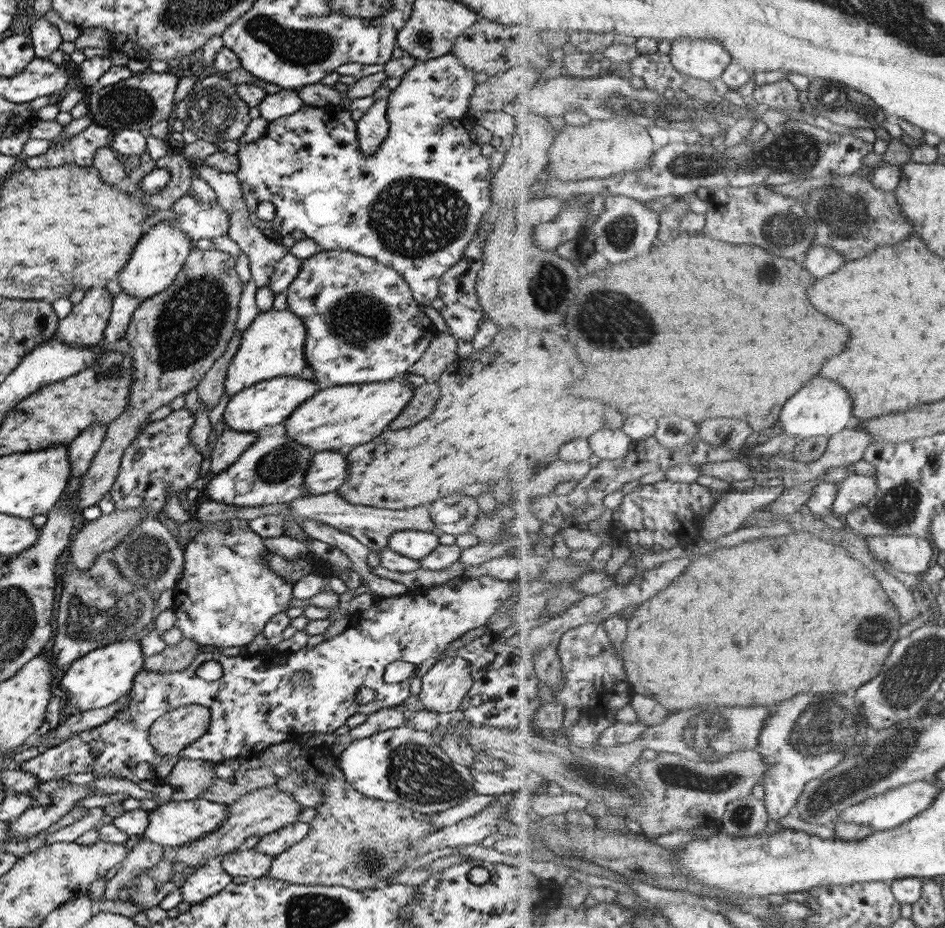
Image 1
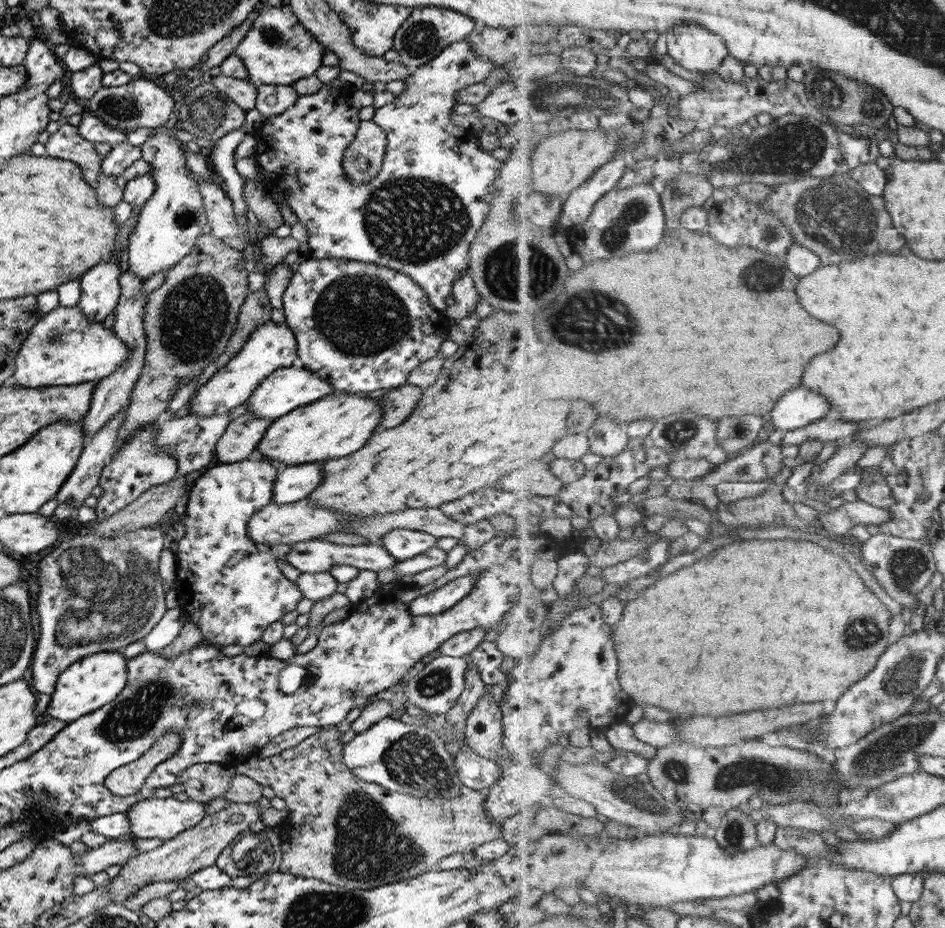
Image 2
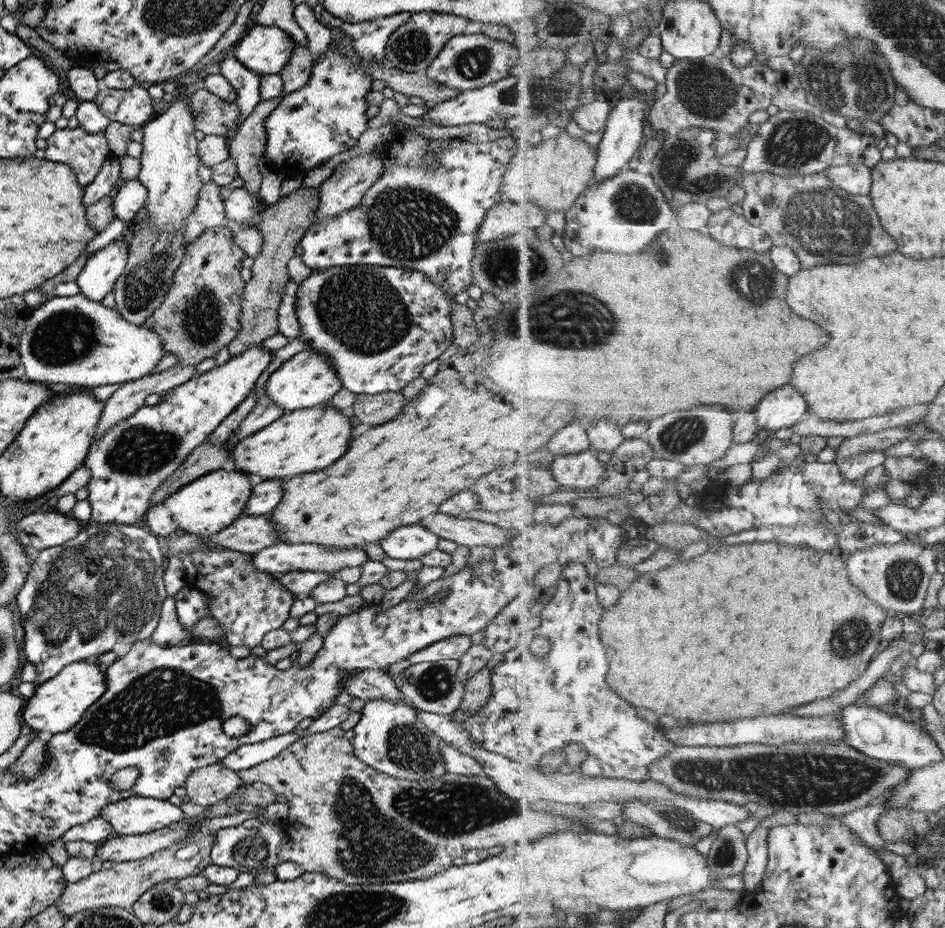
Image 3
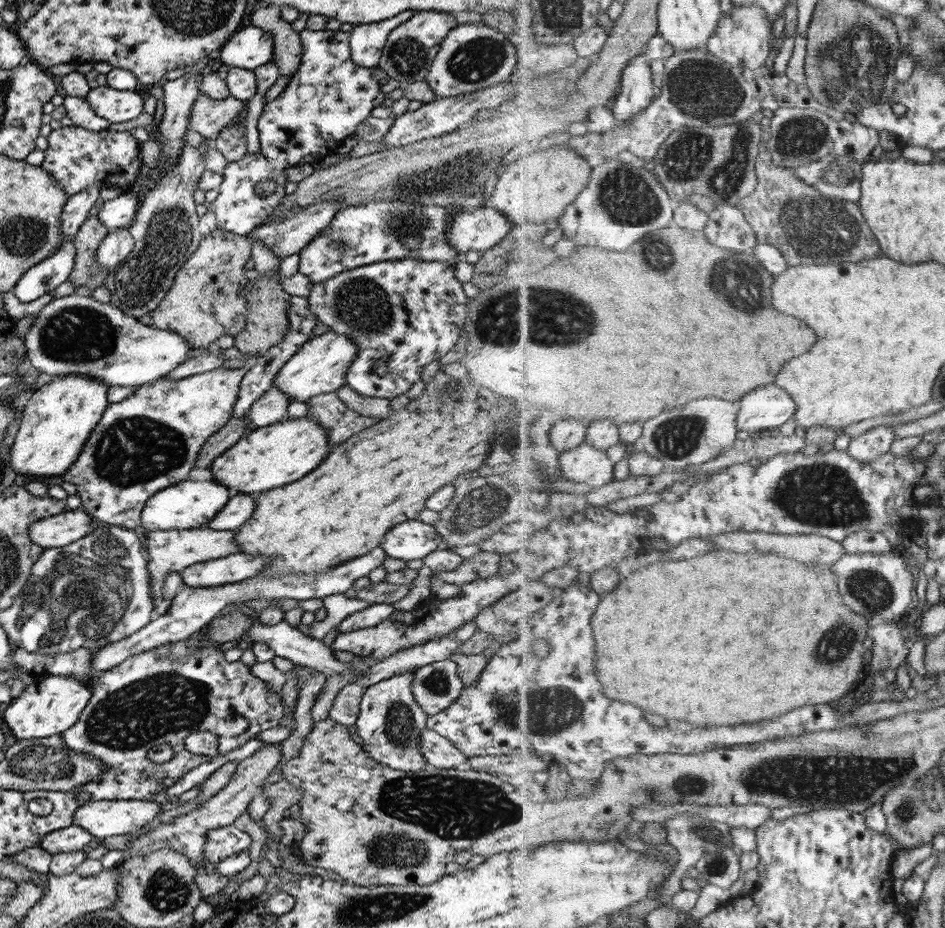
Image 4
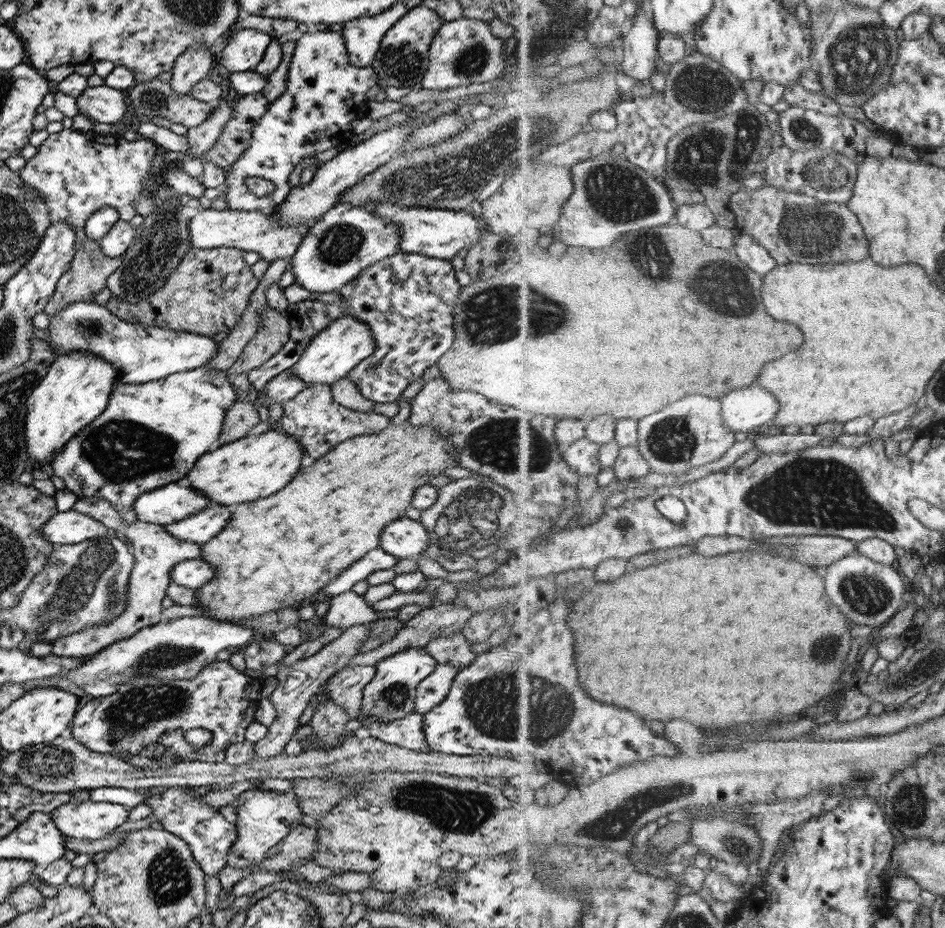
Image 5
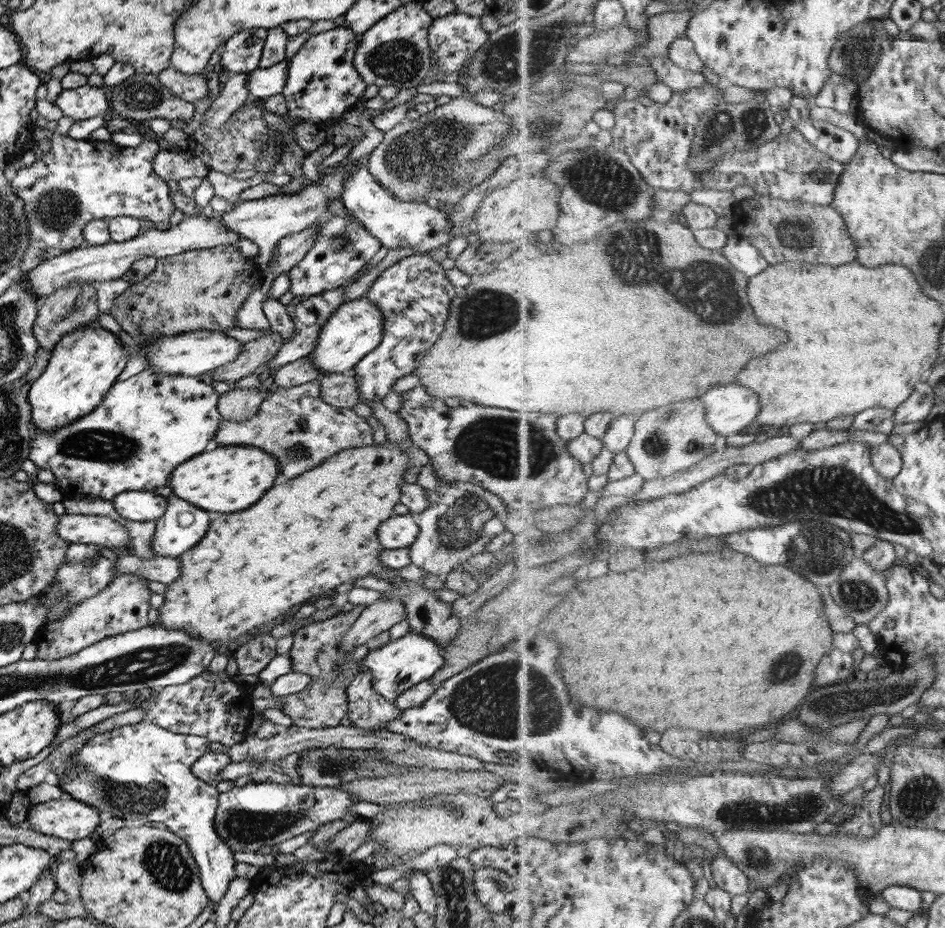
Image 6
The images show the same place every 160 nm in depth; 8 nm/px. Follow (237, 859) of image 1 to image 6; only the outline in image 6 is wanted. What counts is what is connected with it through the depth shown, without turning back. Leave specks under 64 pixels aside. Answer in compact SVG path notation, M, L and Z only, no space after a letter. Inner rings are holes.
M140 721L129 726L117 726L102 734L95 732L95 736L91 736L79 748L79 752L69 755L74 767L66 775L56 778L54 784L59 786L66 798L92 806L99 813L99 821L119 818L124 823L130 820L139 820L143 825L151 822L162 825L183 839L198 866L202 889L214 912L230 880L235 877L236 859L232 850L215 833L215 810L220 791L215 789L214 784L198 780L190 771L193 762L206 754L207 745L208 741L201 736L178 735L151 722Z

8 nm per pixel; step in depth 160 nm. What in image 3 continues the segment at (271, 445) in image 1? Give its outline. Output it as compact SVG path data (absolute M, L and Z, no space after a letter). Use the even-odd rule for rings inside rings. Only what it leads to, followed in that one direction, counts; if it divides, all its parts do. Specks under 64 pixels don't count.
M220 468L184 484L160 503L151 505L141 520L152 534L165 537L175 528L182 528L184 532L205 540L209 535L219 532L236 518L243 516L242 508L250 494L249 475L235 470L227 472ZM200 544L194 552L180 552L179 560L182 561L183 572L186 572L186 584L193 589L202 590L206 594L206 611L208 616L213 617L223 629L219 642L224 646L247 646L253 648L260 644L262 636L269 631L279 628L284 620L289 616L289 607L295 600L294 596L288 591L283 590L282 586L276 582L274 574L261 572L250 564L252 554L235 552L228 548L218 548L218 546L208 546Z

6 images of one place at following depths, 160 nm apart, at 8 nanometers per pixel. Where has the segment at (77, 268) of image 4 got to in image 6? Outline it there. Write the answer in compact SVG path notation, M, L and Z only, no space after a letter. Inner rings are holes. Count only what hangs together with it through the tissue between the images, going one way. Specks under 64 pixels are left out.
M74 282L74 284L58 288L40 302L32 320L31 333L37 341L38 348L50 352L57 341L63 338L65 334L80 326L93 323L99 314L95 285L92 282Z

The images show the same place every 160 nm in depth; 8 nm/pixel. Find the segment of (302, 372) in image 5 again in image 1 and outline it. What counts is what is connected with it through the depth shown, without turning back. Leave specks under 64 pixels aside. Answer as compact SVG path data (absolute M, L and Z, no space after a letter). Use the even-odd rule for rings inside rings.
M276 376L272 379L262 380L229 397L222 419L225 422L225 427L229 427L231 430L256 433L257 430L261 430L265 426L281 424L294 408L311 398L317 391L318 387L313 380L308 381L299 377Z

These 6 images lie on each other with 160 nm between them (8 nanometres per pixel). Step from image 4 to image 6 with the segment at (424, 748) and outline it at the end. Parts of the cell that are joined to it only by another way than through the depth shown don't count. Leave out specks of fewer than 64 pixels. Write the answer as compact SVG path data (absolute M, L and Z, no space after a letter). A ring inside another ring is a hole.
M360 661L356 664L361 672L345 687L347 718L351 726L361 730L384 730L391 720L399 718L401 711L371 688L369 669Z

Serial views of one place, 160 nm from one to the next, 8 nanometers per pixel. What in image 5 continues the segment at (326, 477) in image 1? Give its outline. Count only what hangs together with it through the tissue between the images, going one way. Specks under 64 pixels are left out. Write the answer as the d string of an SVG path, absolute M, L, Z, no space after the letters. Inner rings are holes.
M215 502L207 503L207 506L201 512L163 527L167 534L179 540L203 544L212 536L217 535L223 525L226 526L230 512L231 507Z

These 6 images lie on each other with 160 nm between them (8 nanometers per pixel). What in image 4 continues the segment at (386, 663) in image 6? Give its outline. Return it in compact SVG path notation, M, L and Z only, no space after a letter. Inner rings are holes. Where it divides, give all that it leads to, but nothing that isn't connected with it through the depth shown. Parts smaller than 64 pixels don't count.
M411 672L387 677L366 689L360 699L356 733L363 740L364 753L368 760L403 772L415 772L427 766L427 761L419 753L420 730L425 728L425 715L415 703L411 694Z

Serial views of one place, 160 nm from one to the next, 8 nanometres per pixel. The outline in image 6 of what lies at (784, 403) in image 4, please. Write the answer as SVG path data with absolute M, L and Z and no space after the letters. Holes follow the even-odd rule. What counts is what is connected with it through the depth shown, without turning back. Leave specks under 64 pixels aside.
M739 384L715 386L703 396L703 402L707 409L707 422L721 436L754 430L755 420L762 411L759 395Z

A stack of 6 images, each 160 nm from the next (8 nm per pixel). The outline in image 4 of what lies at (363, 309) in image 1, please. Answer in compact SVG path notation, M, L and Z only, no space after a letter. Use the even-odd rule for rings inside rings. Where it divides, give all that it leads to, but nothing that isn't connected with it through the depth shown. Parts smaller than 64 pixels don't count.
M405 258L359 266L312 284L306 297L311 314L329 328L328 332L347 336L356 345L356 355L345 371L345 386L364 397L390 399L401 396L419 380L421 370L429 362L438 360L453 348L462 330L468 301L454 274L449 264Z

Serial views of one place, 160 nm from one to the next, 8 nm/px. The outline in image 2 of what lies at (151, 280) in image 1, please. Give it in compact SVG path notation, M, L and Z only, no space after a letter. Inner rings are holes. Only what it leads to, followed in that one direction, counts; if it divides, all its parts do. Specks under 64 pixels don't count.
M164 125L150 129L146 142L140 146L141 160L151 168L148 175L155 185L155 192L135 216L135 228L121 261L125 272L142 281L183 260L206 225L201 196L197 192L201 181L195 180L195 175L187 170L184 149L184 144Z

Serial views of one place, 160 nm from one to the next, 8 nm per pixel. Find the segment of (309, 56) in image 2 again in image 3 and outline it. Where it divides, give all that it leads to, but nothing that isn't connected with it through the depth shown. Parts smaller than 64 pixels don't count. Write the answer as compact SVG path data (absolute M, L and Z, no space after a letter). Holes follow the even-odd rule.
M253 25L232 46L230 54L258 75L278 74L297 44L274 26Z

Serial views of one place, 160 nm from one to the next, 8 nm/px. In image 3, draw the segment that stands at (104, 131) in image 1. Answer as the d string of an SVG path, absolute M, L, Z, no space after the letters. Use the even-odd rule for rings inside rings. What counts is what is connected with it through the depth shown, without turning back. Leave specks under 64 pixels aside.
M78 126L55 129L46 138L43 159L67 165L81 187L86 187L113 155L107 149L103 133L87 134Z

